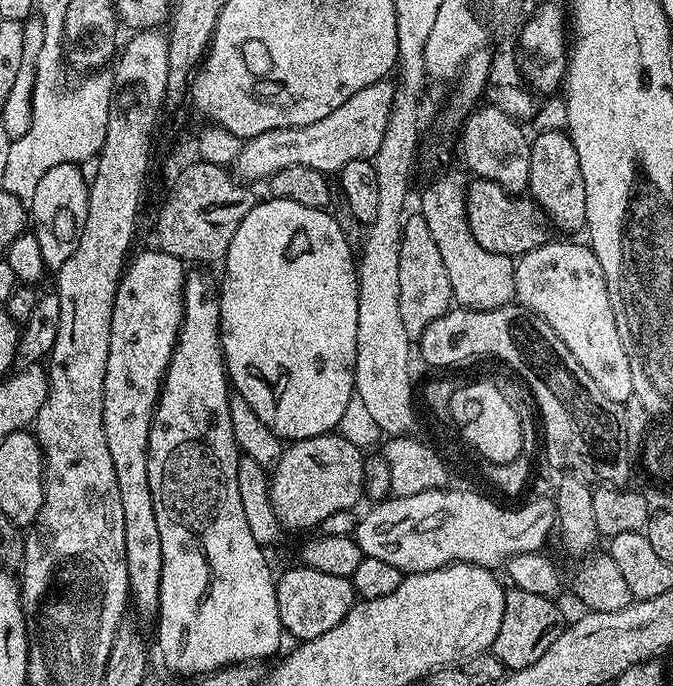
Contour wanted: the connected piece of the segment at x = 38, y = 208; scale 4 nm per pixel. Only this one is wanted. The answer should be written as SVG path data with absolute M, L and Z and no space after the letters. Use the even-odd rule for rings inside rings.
M75 164L54 166L54 170L46 170L30 201L30 228L36 233L38 246L42 250L45 269L59 270L74 254L78 246L78 238L82 238L82 226L86 226L88 213L88 186L81 169Z

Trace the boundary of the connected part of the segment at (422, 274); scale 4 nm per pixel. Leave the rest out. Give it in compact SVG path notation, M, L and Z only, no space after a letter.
M409 215L402 230L402 250L398 250L398 311L408 339L419 341L426 326L442 318L453 304L450 278L446 274L446 265L442 263L442 253L434 243L434 234L430 234L424 216Z

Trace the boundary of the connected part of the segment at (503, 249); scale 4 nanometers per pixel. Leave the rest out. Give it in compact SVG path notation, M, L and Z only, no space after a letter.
M479 178L473 179L467 185L466 191L468 194L468 225L478 246L494 254L519 258L525 256L530 250L549 243L548 216L536 206L535 200L524 194L515 196L494 182Z

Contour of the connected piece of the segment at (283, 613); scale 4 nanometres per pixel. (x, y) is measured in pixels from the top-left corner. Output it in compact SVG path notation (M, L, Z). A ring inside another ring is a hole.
M297 566L288 568L276 576L276 597L278 598L278 614L280 627L285 633L297 636L297 641L313 640L326 630L334 630L342 618L357 603L358 597L349 577L338 574L322 574L322 570L314 570Z

